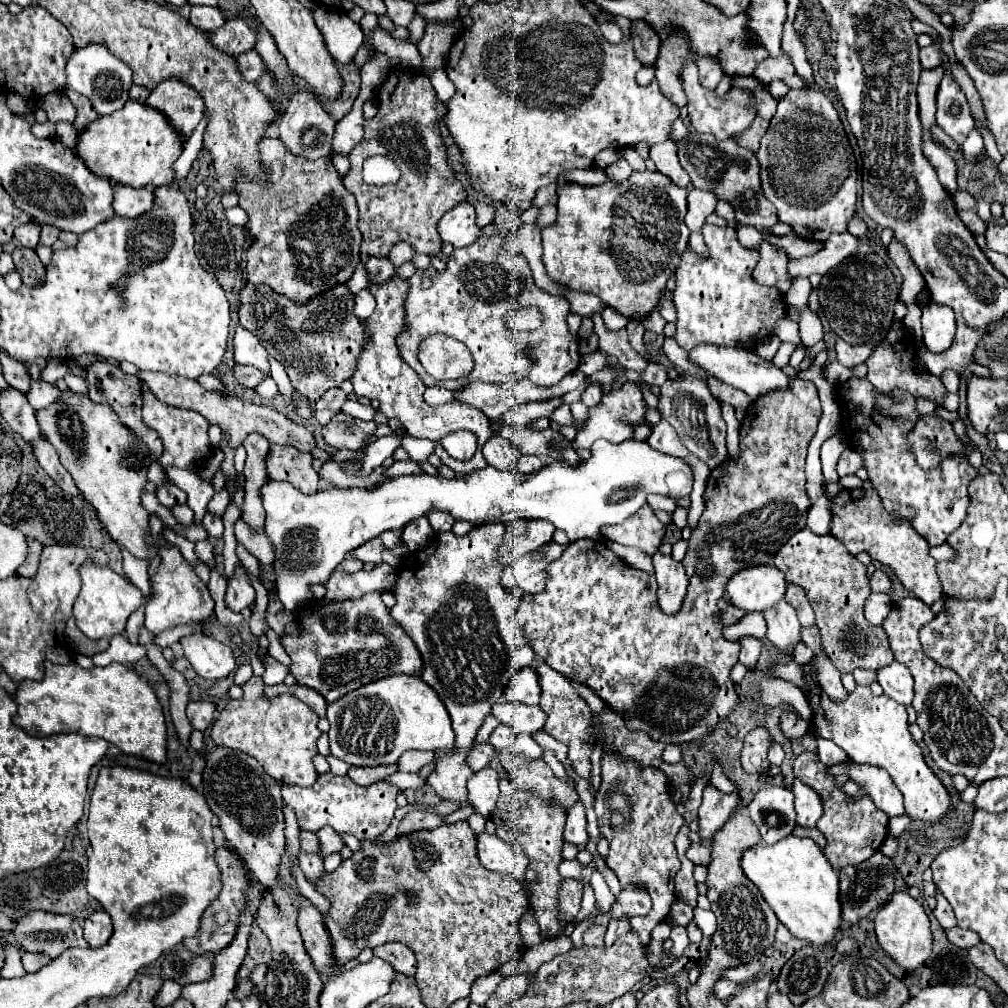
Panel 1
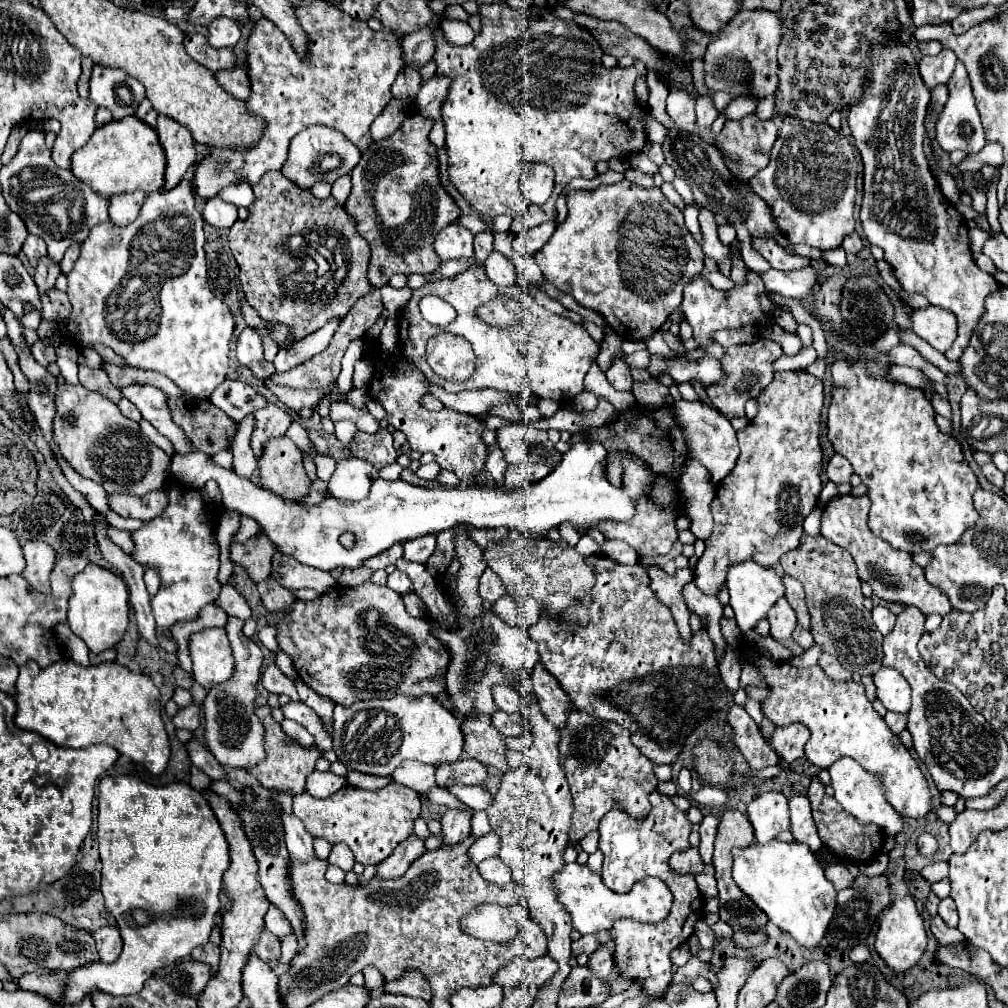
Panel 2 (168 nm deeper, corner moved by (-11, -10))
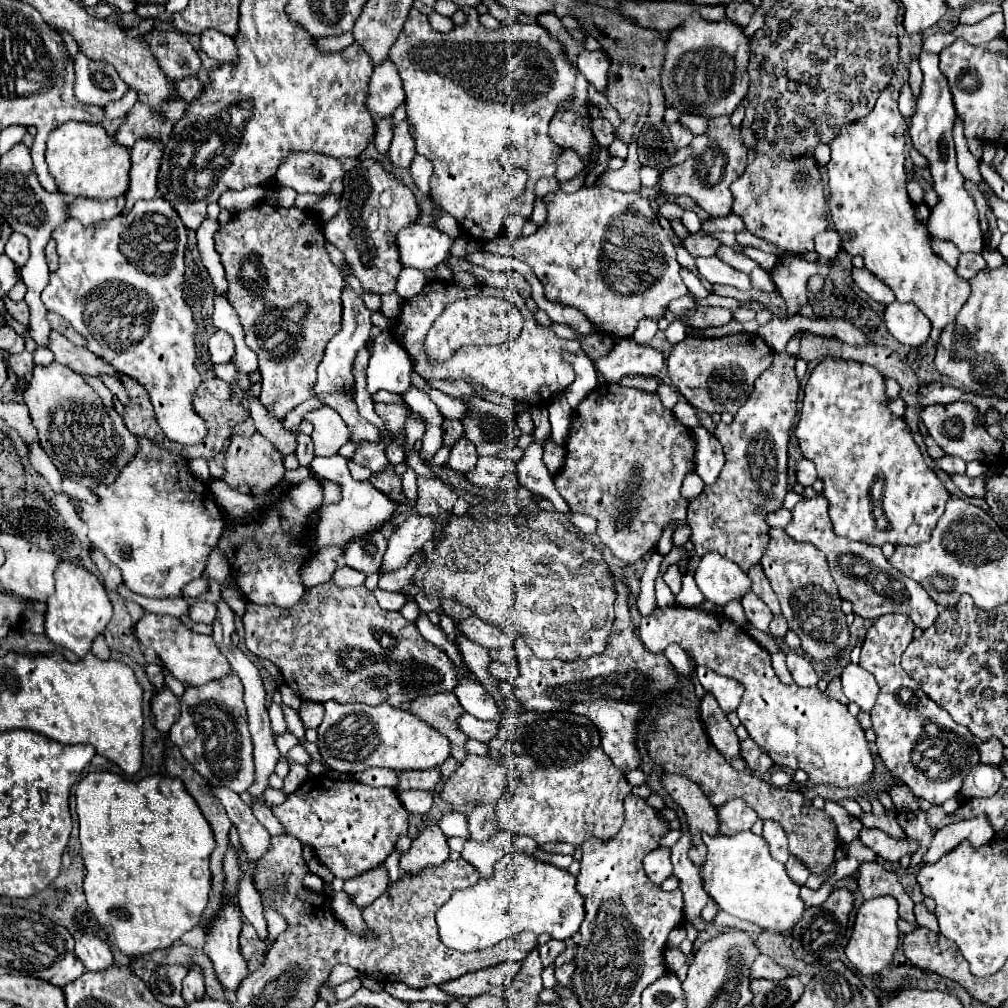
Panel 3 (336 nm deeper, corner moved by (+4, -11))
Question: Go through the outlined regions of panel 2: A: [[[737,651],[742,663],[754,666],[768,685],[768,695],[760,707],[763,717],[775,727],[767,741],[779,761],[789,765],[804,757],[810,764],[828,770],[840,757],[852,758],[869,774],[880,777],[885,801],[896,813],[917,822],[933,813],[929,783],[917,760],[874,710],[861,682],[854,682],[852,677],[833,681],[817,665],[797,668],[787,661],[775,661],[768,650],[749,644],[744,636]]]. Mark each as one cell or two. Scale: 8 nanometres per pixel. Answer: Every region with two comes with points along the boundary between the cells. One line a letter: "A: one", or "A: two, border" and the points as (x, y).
A: two, border (775, 727), (800, 722), (809, 733), (803, 746), (804, 756)

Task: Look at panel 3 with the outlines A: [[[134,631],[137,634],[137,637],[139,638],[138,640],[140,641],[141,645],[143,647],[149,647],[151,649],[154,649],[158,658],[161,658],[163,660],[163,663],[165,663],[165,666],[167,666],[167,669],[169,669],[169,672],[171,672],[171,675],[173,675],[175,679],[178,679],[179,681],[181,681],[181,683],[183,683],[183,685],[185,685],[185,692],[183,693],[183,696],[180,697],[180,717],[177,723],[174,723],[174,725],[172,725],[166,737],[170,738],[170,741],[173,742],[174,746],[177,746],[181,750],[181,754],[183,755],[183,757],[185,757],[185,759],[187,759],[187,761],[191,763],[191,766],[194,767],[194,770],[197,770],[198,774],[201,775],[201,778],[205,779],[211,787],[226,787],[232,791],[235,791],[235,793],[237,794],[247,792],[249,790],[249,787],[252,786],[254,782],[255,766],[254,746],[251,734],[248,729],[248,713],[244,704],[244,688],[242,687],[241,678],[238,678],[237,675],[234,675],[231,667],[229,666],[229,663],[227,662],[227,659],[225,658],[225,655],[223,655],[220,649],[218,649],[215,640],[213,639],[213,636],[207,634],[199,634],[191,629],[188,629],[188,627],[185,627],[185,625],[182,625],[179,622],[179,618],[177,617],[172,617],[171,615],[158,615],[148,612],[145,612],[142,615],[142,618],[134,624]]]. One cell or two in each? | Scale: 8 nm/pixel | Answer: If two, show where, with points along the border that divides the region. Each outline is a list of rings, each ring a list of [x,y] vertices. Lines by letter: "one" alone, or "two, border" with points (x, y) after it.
A: two, border (231, 672), (229, 671), (219, 678), (200, 685), (187, 686), (185, 688)

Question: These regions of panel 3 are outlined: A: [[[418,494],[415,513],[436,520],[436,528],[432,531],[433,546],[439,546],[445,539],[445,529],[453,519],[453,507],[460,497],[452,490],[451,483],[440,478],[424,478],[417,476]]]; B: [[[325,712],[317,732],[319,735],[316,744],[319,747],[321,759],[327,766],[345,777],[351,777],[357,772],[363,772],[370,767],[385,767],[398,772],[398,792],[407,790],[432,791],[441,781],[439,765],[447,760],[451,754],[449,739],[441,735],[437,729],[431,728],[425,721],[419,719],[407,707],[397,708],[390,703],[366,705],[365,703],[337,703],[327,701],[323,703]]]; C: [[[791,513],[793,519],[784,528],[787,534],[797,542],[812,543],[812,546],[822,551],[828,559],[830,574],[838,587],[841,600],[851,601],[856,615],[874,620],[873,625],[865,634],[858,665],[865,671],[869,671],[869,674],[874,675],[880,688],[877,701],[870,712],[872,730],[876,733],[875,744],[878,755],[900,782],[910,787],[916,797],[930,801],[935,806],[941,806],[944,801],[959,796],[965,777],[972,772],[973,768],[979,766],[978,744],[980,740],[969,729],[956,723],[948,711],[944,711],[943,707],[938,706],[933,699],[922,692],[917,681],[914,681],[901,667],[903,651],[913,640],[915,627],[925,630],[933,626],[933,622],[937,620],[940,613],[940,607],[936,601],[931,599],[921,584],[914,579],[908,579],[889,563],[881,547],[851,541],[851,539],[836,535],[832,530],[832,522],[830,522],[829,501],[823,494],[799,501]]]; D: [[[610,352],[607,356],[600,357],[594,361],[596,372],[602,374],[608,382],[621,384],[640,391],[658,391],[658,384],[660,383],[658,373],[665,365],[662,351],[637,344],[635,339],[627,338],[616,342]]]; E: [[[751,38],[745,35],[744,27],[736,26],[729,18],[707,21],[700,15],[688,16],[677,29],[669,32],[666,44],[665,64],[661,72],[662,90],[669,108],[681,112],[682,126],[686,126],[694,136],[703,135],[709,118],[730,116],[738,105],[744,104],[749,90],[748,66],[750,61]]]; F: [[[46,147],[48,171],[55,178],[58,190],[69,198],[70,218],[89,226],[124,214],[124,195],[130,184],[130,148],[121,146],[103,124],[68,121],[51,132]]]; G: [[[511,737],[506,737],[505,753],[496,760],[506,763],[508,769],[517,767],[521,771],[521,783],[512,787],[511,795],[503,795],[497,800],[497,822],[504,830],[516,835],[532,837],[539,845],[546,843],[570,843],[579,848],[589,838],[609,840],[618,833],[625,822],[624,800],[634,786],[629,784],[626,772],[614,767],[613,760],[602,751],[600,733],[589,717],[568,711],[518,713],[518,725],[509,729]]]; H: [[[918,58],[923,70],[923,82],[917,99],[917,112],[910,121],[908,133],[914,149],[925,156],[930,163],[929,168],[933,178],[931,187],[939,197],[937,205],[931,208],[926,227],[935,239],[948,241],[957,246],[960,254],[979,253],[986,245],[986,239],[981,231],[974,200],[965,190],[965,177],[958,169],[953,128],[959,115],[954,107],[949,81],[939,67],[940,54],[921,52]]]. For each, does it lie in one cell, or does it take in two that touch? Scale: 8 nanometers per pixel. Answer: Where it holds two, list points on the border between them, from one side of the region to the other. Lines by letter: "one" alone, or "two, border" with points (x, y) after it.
A: one
B: two, border (437, 767), (402, 770), (399, 773)
C: two, border (874, 620), (884, 614), (902, 613), (916, 626)
D: two, border (657, 377), (641, 374), (625, 375), (619, 383)
E: two, border (681, 113), (703, 114), (708, 118)
F: two, border (123, 196), (105, 199), (88, 197), (69, 198)
G: one
H: one

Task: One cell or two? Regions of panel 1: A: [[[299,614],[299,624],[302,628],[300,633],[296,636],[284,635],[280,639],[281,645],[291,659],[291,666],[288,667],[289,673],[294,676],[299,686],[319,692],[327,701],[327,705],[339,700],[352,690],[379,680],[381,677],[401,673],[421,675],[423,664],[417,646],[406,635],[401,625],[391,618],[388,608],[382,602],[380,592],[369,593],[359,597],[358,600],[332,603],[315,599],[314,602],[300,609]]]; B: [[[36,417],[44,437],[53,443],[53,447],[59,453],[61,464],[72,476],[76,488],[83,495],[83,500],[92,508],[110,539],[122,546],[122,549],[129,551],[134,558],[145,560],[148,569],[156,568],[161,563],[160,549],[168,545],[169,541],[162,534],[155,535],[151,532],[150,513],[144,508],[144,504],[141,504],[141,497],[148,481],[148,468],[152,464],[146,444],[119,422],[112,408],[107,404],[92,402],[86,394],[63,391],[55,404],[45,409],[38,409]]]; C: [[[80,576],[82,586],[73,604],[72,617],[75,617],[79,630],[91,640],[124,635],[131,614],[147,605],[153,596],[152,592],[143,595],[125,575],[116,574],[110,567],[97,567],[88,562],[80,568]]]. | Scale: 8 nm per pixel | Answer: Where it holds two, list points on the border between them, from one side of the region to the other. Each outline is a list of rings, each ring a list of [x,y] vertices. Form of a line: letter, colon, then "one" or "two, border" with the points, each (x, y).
A: one
B: one
C: one

